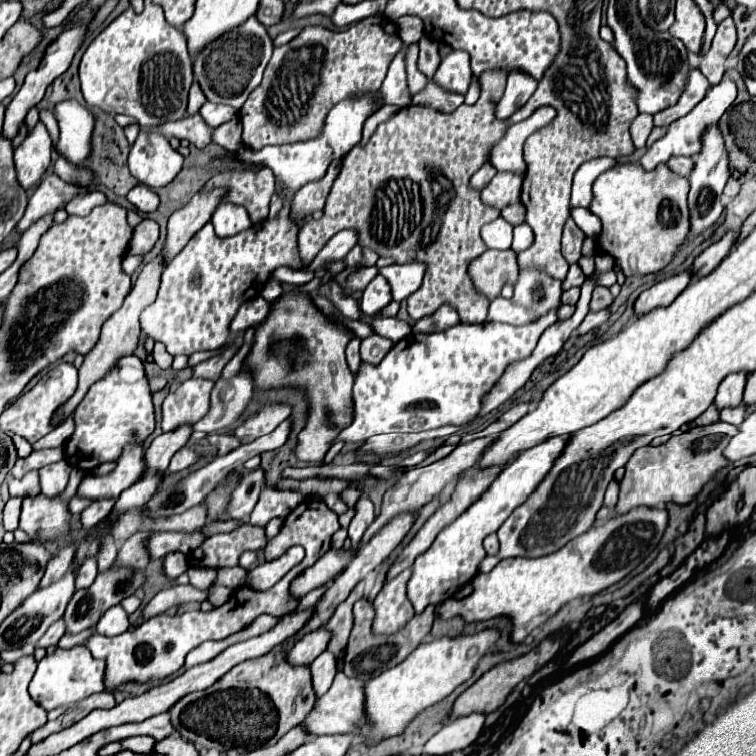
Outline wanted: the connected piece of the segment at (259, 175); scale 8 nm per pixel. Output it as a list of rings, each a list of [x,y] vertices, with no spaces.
[[[260,170],[260,172],[218,172],[214,174],[200,192],[212,192],[214,188],[222,188],[224,190],[224,198],[222,202],[232,202],[232,204],[240,204],[248,210],[250,220],[262,222],[266,220],[268,214],[268,204],[272,198],[272,170]]]

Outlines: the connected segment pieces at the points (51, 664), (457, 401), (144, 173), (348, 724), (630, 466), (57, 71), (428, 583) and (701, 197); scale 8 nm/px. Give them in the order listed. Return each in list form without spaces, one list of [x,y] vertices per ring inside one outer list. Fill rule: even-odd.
[[[76,646],[70,650],[60,648],[54,654],[44,656],[30,682],[30,696],[44,710],[76,704],[80,698],[86,698],[102,690],[104,690],[104,660],[96,660],[86,646]]]
[[[548,312],[526,326],[510,324],[456,324],[444,332],[434,334],[410,334],[402,338],[380,364],[360,362],[358,376],[354,382],[354,418],[340,434],[332,440],[336,442],[364,442],[374,434],[384,432],[420,432],[440,426],[466,426],[470,424],[480,408],[484,396],[500,380],[506,368],[518,360],[524,360],[532,354],[542,332],[556,322],[556,312]]]
[[[140,130],[130,150],[128,166],[138,182],[150,188],[160,188],[176,178],[182,168],[182,160],[182,154],[170,146],[168,138]]]
[[[338,666],[336,678],[334,678],[330,690],[324,696],[318,698],[314,710],[308,714],[304,724],[306,724],[306,730],[310,730],[310,734],[314,734],[314,736],[320,736],[320,734],[350,734],[350,732],[360,730],[360,726],[364,724],[364,716],[368,716],[366,704],[364,704],[364,682],[344,676],[344,672]],[[350,700],[358,700],[358,708],[350,708]]]
[[[716,422],[710,426],[694,426],[688,432],[670,436],[668,442],[660,446],[644,446],[638,448],[632,458],[626,464],[626,474],[620,484],[620,500],[618,500],[618,514],[624,514],[636,506],[662,506],[668,502],[688,504],[694,500],[694,496],[702,490],[702,486],[722,468],[726,468],[730,462],[724,456],[724,450],[728,442],[726,438],[732,438],[738,434],[738,426]]]
[[[78,26],[78,28],[74,28],[74,30],[62,32],[62,34],[48,46],[48,50],[46,50],[46,54],[44,54],[40,66],[26,76],[24,86],[20,88],[20,92],[12,98],[12,102],[10,102],[8,108],[6,108],[6,120],[4,120],[4,130],[2,130],[2,136],[4,136],[4,138],[10,138],[10,140],[12,140],[12,138],[20,132],[20,126],[24,124],[24,118],[26,118],[28,110],[34,108],[34,106],[44,98],[46,88],[48,88],[60,74],[64,74],[64,70],[68,70],[68,66],[70,66],[70,62],[72,62],[72,58],[74,58],[74,54],[76,54],[76,50],[80,48],[80,44],[82,44],[82,40],[84,40],[84,32],[86,32],[86,26]]]
[[[556,436],[542,442],[540,446],[524,450],[494,478],[490,488],[472,506],[468,506],[450,526],[446,526],[444,532],[436,536],[434,544],[414,560],[412,576],[408,580],[408,598],[416,614],[420,614],[428,604],[436,606],[438,602],[456,596],[462,586],[470,584],[470,580],[478,574],[480,562],[486,558],[482,540],[488,534],[496,532],[502,526],[504,518],[508,518],[508,514],[512,514],[512,510],[520,506],[520,502],[524,502],[524,498],[528,498],[528,494],[540,484],[540,480],[544,478],[544,474],[548,474],[552,462],[564,448],[566,440],[568,436]]]
[[[712,126],[706,134],[704,134],[704,144],[700,154],[696,156],[696,166],[690,174],[690,192],[688,192],[688,208],[690,208],[690,234],[686,238],[686,242],[682,246],[686,246],[688,242],[692,242],[698,234],[702,234],[706,228],[710,228],[712,224],[718,222],[718,218],[724,212],[724,206],[720,202],[722,196],[722,188],[728,180],[728,154],[724,150],[722,138],[720,138],[720,130],[718,126]]]

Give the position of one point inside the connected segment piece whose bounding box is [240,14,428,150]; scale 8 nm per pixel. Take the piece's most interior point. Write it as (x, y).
(319, 68)

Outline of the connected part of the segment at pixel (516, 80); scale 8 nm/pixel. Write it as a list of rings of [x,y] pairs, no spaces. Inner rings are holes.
[[[512,70],[512,74],[508,76],[508,86],[502,100],[508,108],[520,108],[534,94],[536,86],[538,86],[536,78],[520,70]]]

